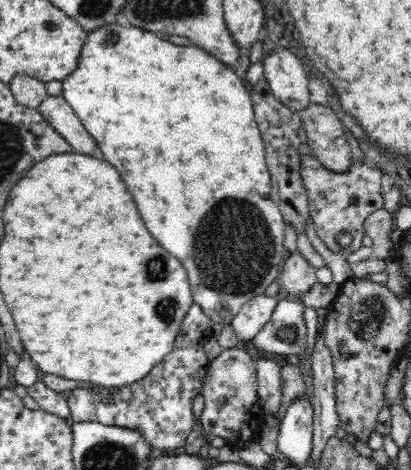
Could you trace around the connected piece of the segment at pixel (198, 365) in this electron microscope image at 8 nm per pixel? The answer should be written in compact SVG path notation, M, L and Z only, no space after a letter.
M194 303L183 321L173 349L154 365L147 377L119 389L117 394L105 394L103 391L98 395L90 394L87 388L73 390L67 399L71 406L72 419L75 422L94 421L103 425L139 430L145 434L153 447L159 449L172 451L185 446L187 437L198 421L193 412L193 401L202 395L210 363L203 347L213 336L213 324L203 308Z

